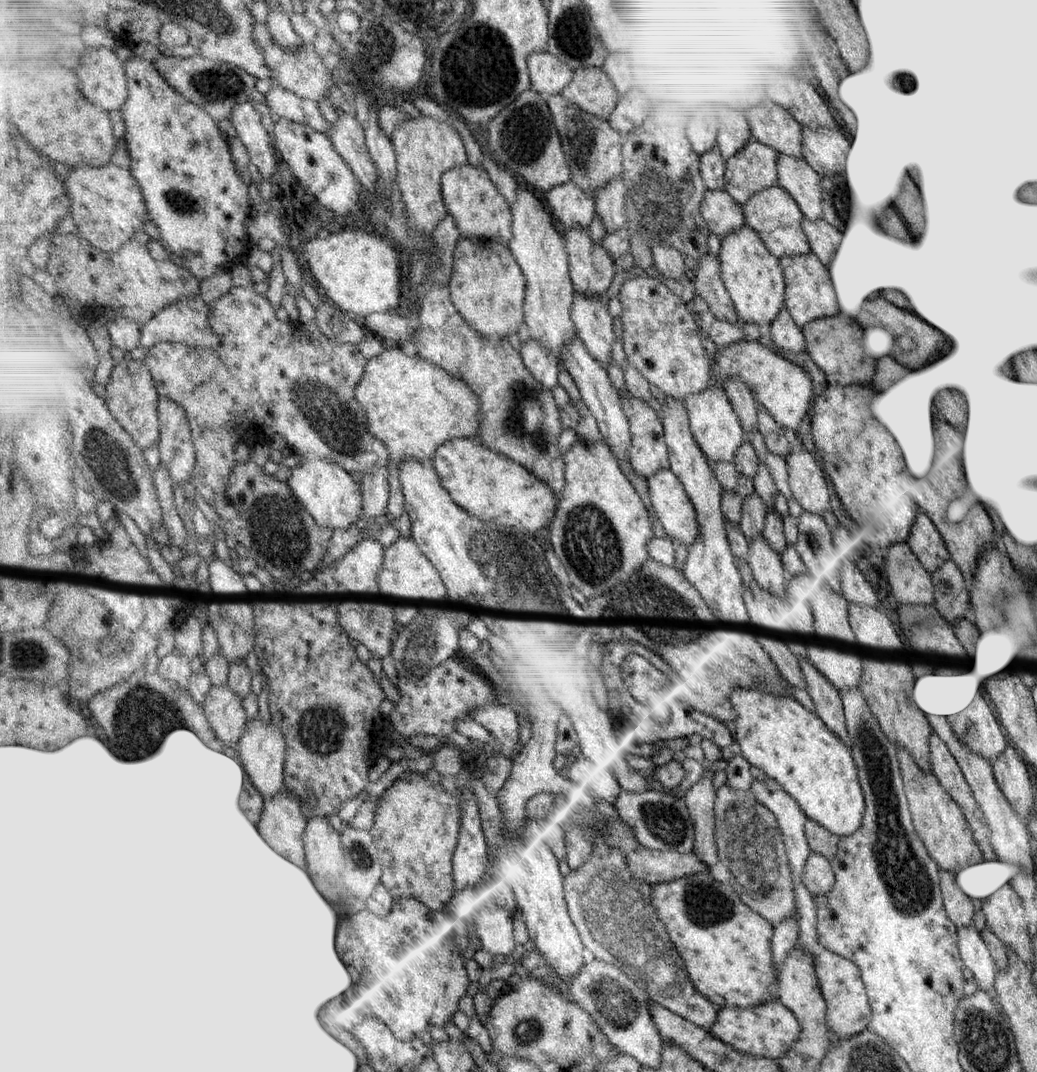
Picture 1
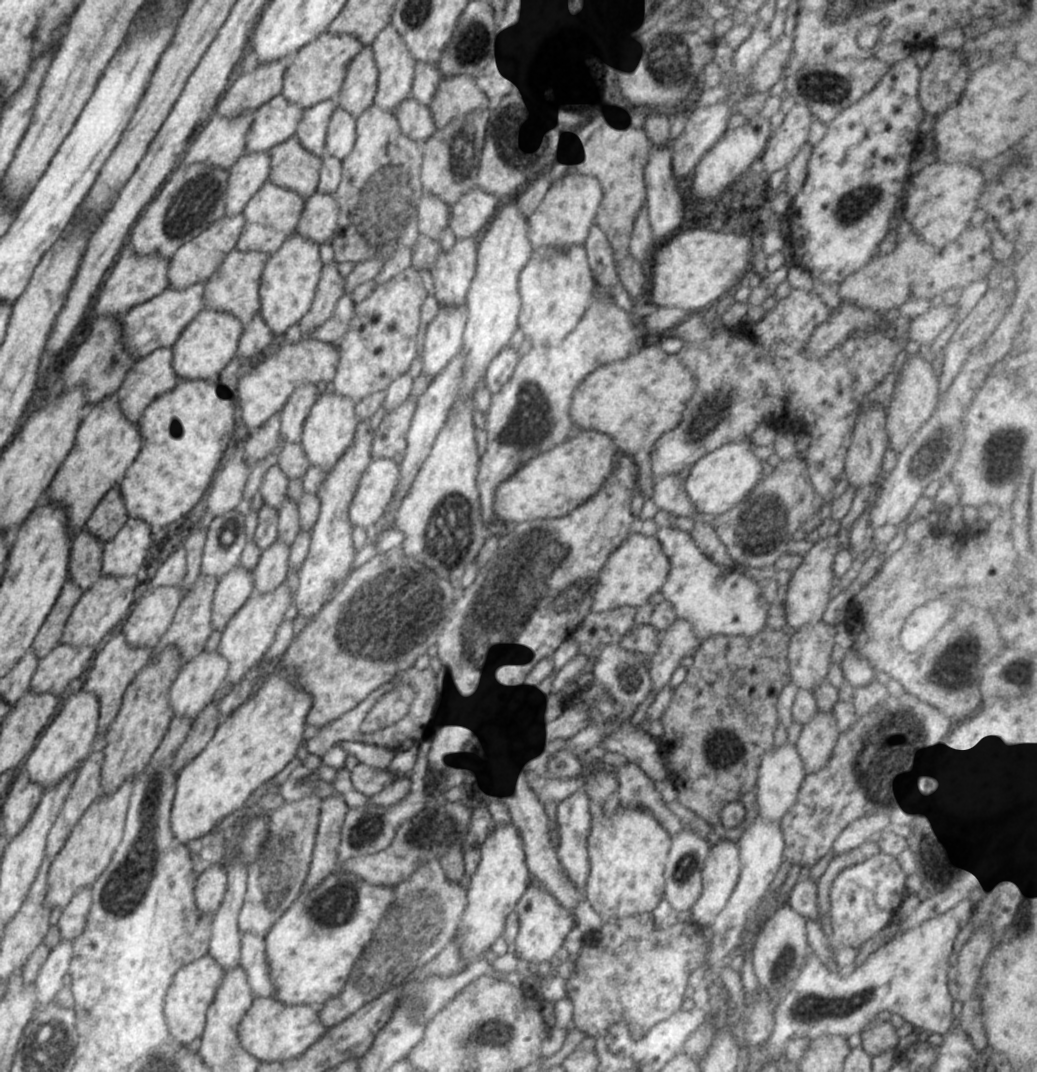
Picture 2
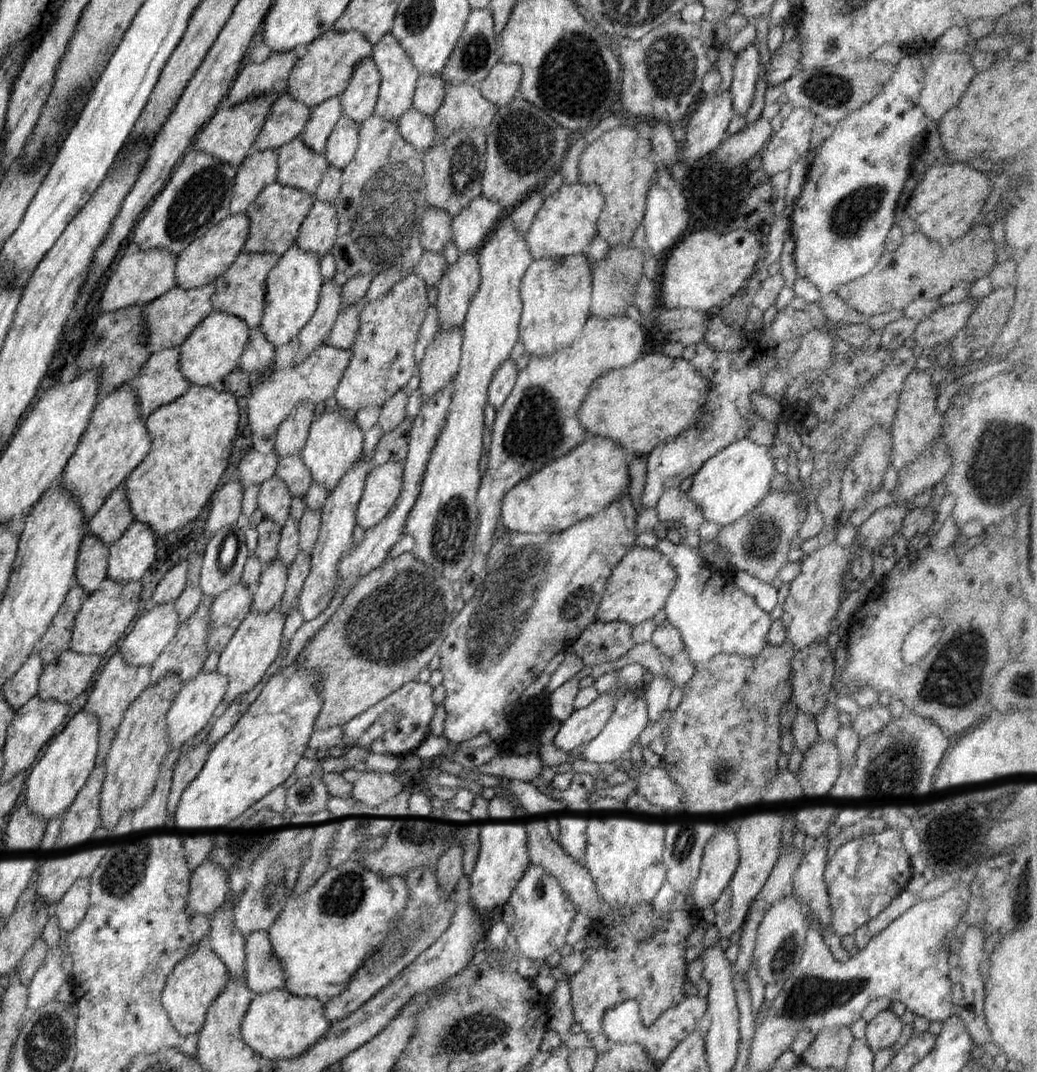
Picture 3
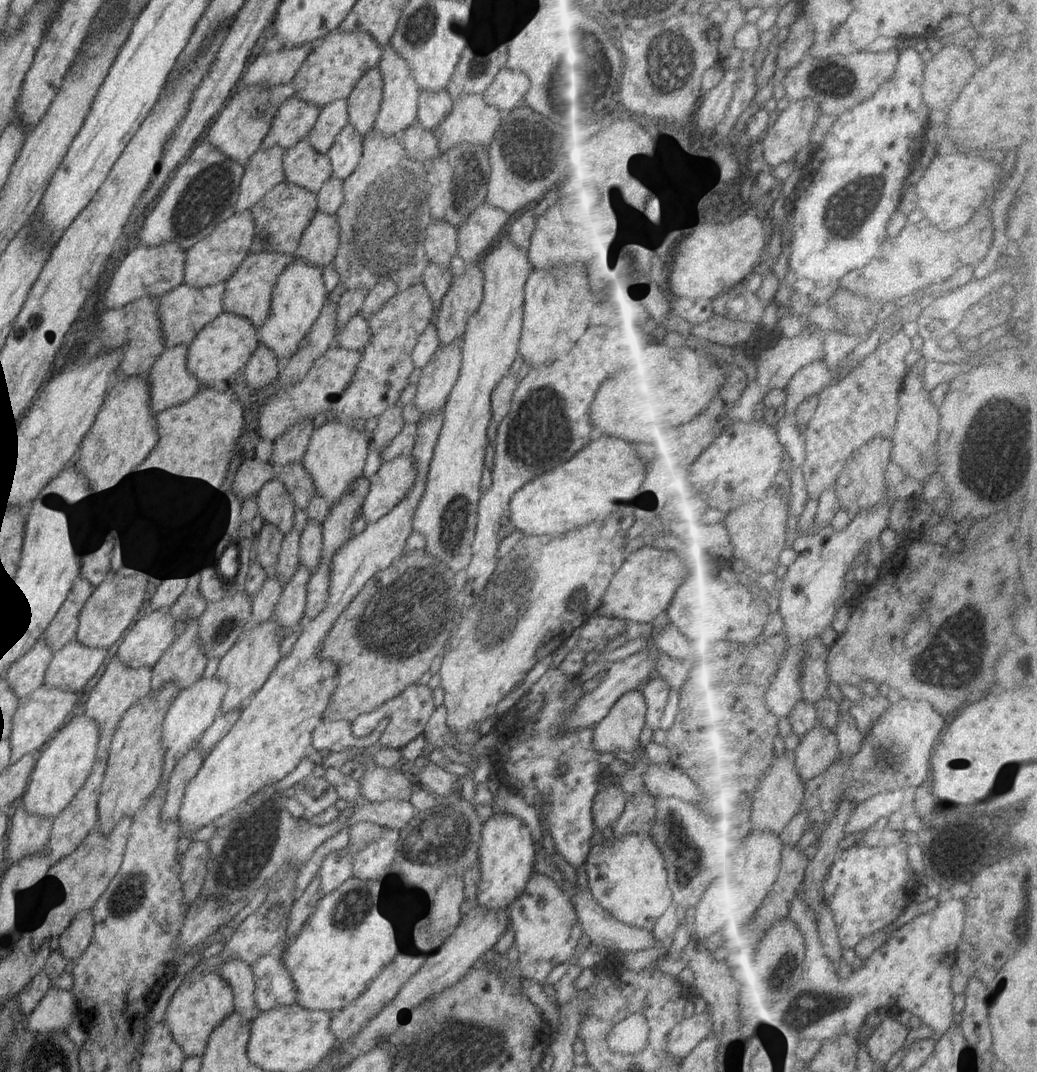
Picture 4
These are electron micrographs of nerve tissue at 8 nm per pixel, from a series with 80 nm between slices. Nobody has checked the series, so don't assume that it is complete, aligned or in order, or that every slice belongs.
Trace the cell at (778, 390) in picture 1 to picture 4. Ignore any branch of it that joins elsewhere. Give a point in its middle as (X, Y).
(320, 389)

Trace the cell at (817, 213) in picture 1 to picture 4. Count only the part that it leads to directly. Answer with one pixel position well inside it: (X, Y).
(263, 171)

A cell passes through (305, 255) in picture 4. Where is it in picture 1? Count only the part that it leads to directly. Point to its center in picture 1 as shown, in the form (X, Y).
(721, 213)

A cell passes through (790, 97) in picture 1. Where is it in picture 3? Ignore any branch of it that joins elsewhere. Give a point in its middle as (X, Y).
(272, 76)

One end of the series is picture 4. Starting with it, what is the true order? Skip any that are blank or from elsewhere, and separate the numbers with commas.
4, 3, 2, 1

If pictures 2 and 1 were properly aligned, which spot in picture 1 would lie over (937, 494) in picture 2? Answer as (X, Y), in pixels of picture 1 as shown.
(102, 507)

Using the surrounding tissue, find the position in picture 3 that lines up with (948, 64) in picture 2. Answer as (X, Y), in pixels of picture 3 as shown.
(948, 66)

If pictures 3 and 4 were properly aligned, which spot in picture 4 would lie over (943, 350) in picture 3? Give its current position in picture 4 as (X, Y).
(942, 340)

